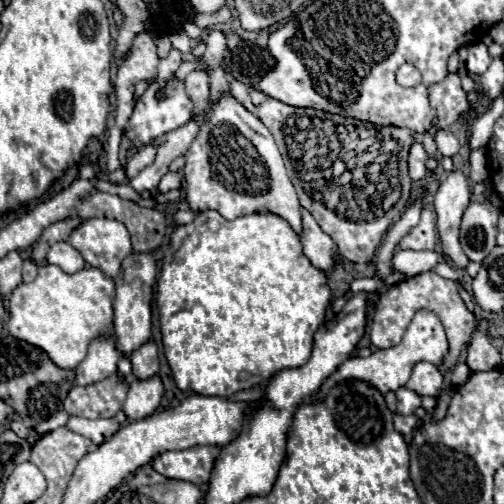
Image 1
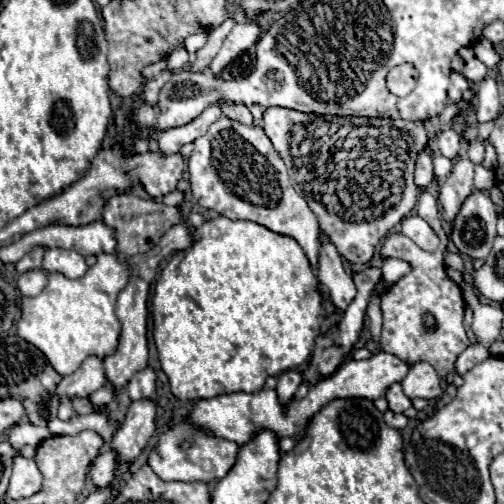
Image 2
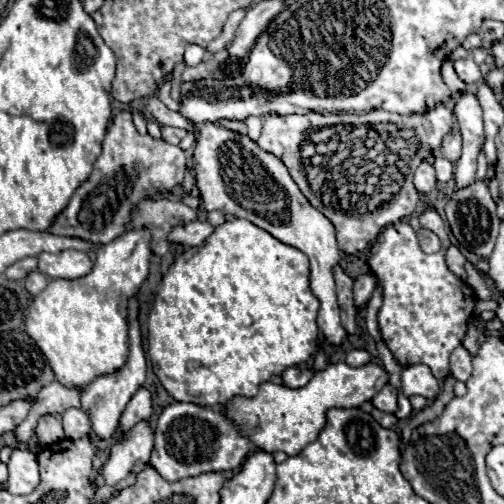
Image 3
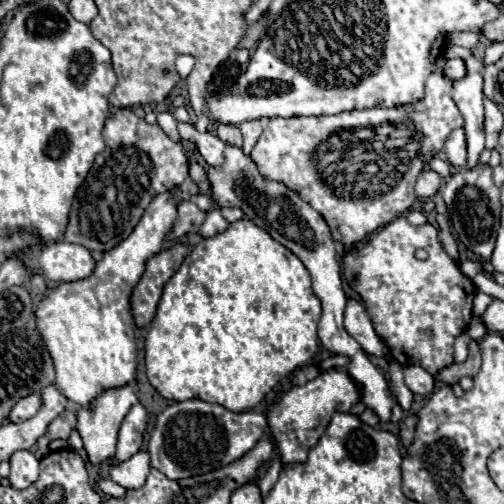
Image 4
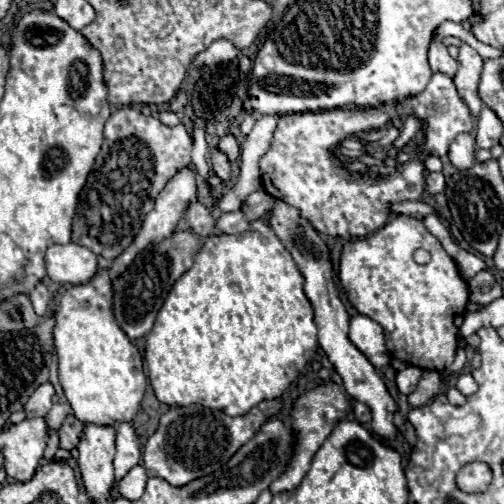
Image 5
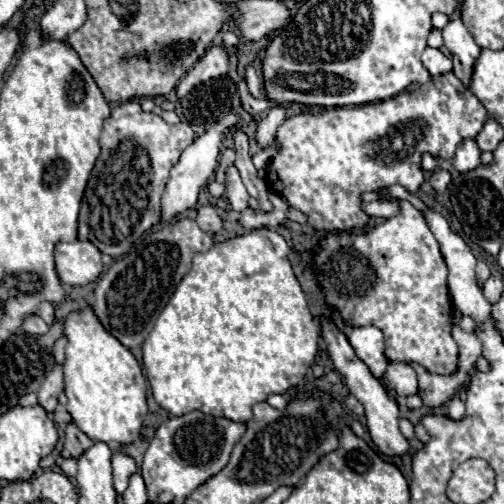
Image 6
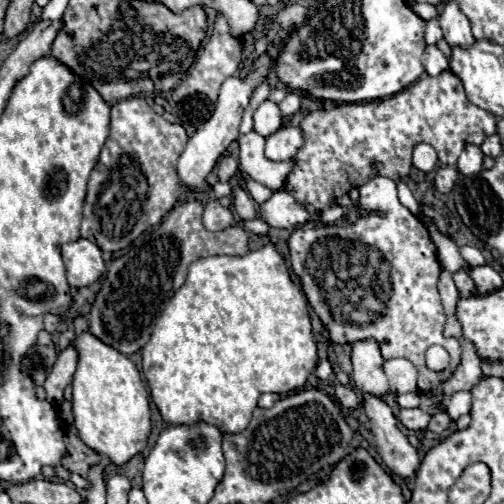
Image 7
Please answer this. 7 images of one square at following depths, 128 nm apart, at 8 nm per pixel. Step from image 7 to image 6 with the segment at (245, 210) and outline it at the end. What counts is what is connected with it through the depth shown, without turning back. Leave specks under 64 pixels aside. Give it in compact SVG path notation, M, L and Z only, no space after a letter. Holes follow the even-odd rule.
M230 166L226 170L226 198L228 198L230 206L232 206L232 210L236 210L236 212L242 212L242 210L248 208L250 196L246 192L246 186L244 186L236 166Z

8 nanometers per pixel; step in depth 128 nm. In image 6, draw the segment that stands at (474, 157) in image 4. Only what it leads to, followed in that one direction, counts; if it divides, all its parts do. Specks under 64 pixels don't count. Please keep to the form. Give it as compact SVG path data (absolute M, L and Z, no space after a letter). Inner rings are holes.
M450 18L450 22L442 28L444 46L452 52L454 74L468 86L468 76L472 74L472 64L476 56L480 56L480 48L474 42L470 30L464 26L460 18Z

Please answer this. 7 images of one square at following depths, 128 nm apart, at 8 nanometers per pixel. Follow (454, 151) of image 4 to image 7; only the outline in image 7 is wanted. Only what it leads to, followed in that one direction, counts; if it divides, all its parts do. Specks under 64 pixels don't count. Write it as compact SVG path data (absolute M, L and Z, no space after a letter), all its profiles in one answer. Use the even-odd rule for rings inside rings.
M468 144L468 148L464 148L464 152L458 158L460 174L464 174L464 176L478 174L482 170L482 160L484 160L482 150L478 146L474 146L474 144Z

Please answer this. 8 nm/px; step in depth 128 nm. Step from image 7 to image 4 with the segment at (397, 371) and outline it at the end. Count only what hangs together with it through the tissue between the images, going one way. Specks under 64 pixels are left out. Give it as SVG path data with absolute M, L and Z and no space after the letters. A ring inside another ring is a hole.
M406 366L404 368L404 382L414 394L430 394L434 390L434 378L420 366Z

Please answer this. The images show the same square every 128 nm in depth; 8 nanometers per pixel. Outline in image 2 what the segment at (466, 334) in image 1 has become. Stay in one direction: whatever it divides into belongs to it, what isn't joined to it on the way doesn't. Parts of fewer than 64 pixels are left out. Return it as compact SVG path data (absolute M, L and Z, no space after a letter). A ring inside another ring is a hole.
M420 194L418 198L418 216L424 218L434 232L440 236L440 248L438 252L430 254L420 250L408 236L404 234L388 234L382 240L380 256L382 258L398 258L406 260L412 266L412 272L402 276L384 296L382 296L382 350L388 354L398 356L406 364L416 364L416 362L428 362L434 366L440 378L446 378L454 370L456 356L470 344L466 330L464 330L464 296L460 286L448 278L446 268L444 268L444 252L448 244L448 236L442 228L440 212L438 212L438 202L432 194ZM432 314L436 324L432 330L424 326L424 316Z

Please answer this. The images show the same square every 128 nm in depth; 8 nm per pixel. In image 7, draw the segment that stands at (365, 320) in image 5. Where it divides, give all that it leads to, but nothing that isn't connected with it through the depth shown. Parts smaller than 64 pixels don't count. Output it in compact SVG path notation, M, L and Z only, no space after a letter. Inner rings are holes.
M364 340L352 344L352 366L354 366L354 384L364 394L382 398L388 394L388 380L382 370L382 356L374 340Z

